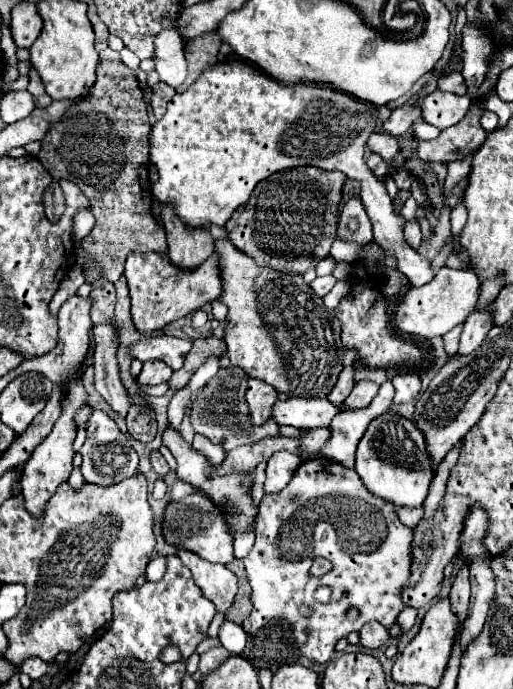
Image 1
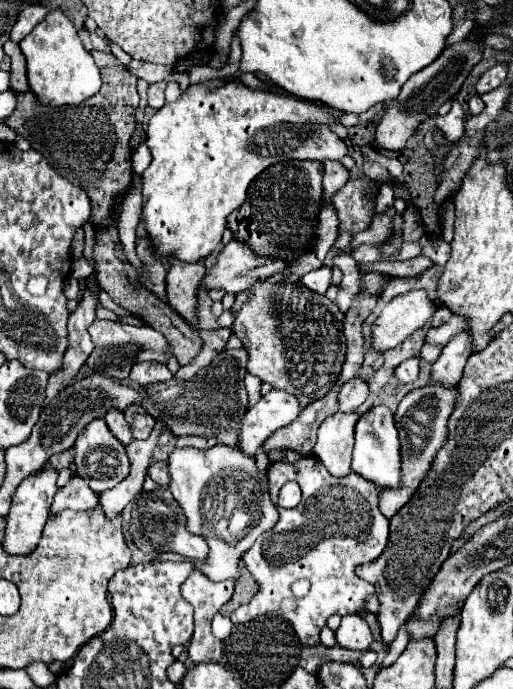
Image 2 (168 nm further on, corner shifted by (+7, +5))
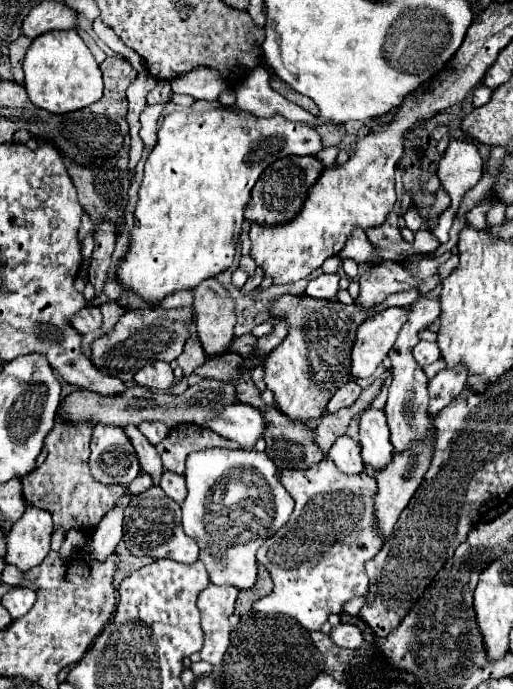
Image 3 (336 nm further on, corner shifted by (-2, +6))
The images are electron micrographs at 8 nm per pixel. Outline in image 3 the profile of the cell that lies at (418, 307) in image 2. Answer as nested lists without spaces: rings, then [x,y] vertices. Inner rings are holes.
[[[390,307],[368,317],[356,333],[352,347],[352,375],[370,377],[390,353],[398,331],[408,319],[408,307]]]

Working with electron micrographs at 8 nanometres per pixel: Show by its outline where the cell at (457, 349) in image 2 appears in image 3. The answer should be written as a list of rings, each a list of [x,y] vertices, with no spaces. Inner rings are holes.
[[[454,367],[454,371],[444,369],[428,383],[430,393],[430,415],[440,413],[446,405],[450,405],[466,387],[466,367]]]

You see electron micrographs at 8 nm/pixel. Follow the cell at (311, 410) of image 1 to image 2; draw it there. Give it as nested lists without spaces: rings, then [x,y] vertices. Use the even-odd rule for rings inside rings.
[[[271,390],[269,394],[265,394],[255,406],[249,406],[243,420],[241,420],[241,430],[239,430],[239,448],[243,452],[249,452],[251,456],[255,454],[255,450],[279,428],[283,428],[285,424],[293,422],[293,418],[297,418],[297,414],[303,408],[297,404],[295,396],[291,396],[289,392],[283,390]]]

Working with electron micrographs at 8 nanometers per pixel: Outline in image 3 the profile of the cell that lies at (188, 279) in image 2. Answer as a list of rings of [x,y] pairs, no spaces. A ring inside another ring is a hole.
[[[216,279],[202,281],[194,293],[194,317],[200,343],[206,355],[218,355],[228,351],[234,339],[234,301],[230,301],[226,289]]]

